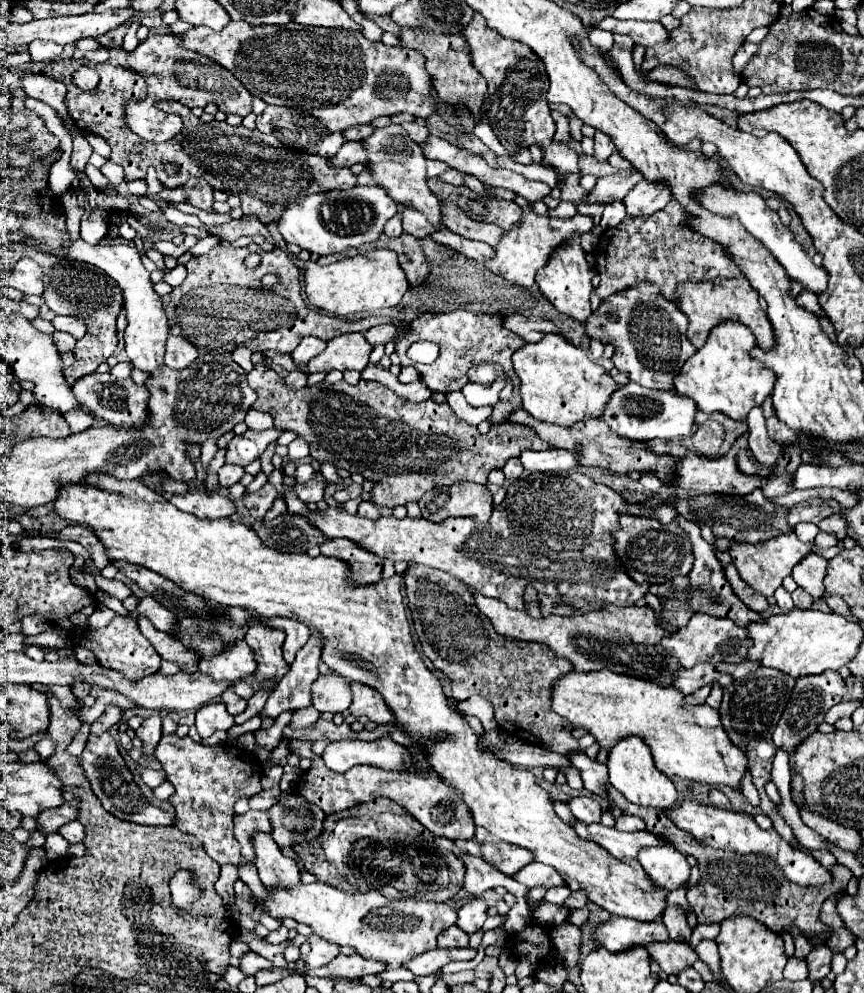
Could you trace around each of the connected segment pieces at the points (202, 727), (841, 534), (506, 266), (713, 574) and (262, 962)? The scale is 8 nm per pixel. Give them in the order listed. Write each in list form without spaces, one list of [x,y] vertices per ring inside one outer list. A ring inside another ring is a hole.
[[[209,703],[197,711],[195,727],[199,731],[199,737],[207,739],[219,729],[227,731],[229,727],[233,727],[233,715],[227,713],[225,703]]]
[[[839,513],[833,515],[833,517],[827,517],[823,521],[819,521],[817,527],[821,531],[825,531],[825,533],[833,533],[837,537],[837,541],[841,541],[841,539],[847,537],[847,533],[845,533],[845,517],[841,517]]]
[[[517,197],[515,203],[521,207],[523,215],[517,227],[505,231],[505,235],[501,237],[501,241],[495,247],[495,257],[485,259],[485,267],[489,271],[493,271],[495,275],[501,275],[503,279],[523,285],[523,287],[531,287],[535,283],[535,273],[537,269],[547,265],[549,253],[553,253],[565,239],[569,239],[573,233],[587,233],[593,227],[593,219],[585,217],[585,215],[575,215],[571,219],[555,219],[555,217],[539,217],[527,199]]]
[[[677,515],[677,521],[679,525],[689,533],[689,539],[693,543],[693,555],[695,555],[695,563],[693,563],[693,569],[689,573],[689,609],[693,609],[695,613],[705,613],[705,615],[711,615],[711,617],[725,617],[725,619],[731,619],[733,623],[737,623],[739,627],[745,627],[753,621],[761,621],[761,615],[751,611],[749,607],[743,605],[743,601],[733,593],[729,581],[725,579],[725,573],[723,573],[723,565],[719,563],[719,559],[715,557],[715,551],[713,547],[703,541],[701,533],[699,533],[699,527],[687,519],[683,519],[681,515]]]
[[[247,951],[243,957],[241,957],[241,963],[239,963],[239,969],[245,973],[245,975],[255,975],[259,969],[267,969],[271,967],[271,961],[263,959],[261,955],[253,953],[253,951]]]

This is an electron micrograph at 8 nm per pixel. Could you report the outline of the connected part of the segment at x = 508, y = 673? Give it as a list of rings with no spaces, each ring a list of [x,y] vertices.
[[[413,565],[405,573],[405,593],[423,653],[451,681],[451,697],[457,703],[471,695],[483,695],[493,703],[501,731],[565,757],[581,751],[579,741],[571,735],[573,725],[551,709],[553,681],[573,671],[571,661],[557,657],[553,649],[537,641],[501,637],[473,605],[467,585],[449,573]]]

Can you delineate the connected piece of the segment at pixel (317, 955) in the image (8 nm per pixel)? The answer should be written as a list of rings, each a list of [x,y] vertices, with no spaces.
[[[309,935],[307,943],[309,943],[309,953],[307,953],[307,957],[303,961],[305,961],[305,967],[309,967],[309,969],[327,965],[339,955],[339,945],[327,943],[327,941],[323,941],[323,939],[315,937],[315,935]]]

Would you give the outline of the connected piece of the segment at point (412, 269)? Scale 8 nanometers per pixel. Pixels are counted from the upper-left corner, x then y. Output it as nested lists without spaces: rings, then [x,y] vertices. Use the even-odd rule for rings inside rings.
[[[384,233],[376,241],[378,249],[387,249],[391,241],[391,249],[395,249],[399,253],[399,265],[407,275],[407,281],[411,287],[417,287],[421,283],[425,283],[425,279],[431,273],[431,265],[429,259],[425,257],[421,243],[411,237],[411,235],[401,235],[399,239],[388,238]]]

